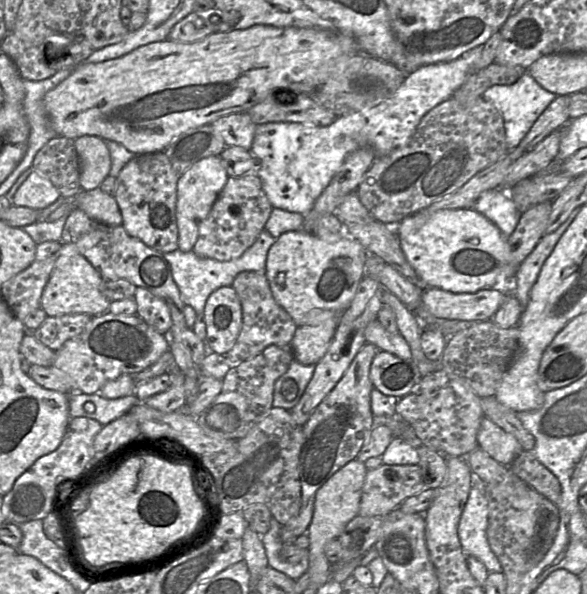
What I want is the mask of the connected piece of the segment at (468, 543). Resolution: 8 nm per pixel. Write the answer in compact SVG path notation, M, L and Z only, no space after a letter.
M474 479L458 524L460 544L465 554L479 559L488 572L500 573L500 562L488 542L488 518L489 506L485 486Z

